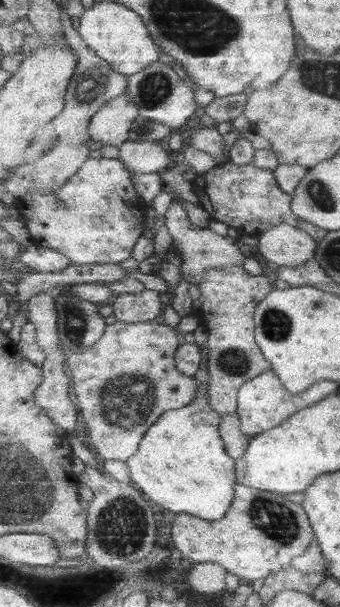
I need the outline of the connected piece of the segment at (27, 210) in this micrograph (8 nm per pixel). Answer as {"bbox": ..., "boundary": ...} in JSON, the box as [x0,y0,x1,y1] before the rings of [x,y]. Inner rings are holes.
{"bbox":[16,157,149,265],"boundary":[[[89,157],[63,187],[54,191],[33,191],[17,200],[16,207],[33,243],[63,253],[73,265],[118,264],[133,256],[135,245],[143,232],[147,232],[149,205],[139,196],[132,176],[133,172],[120,158]]]}

